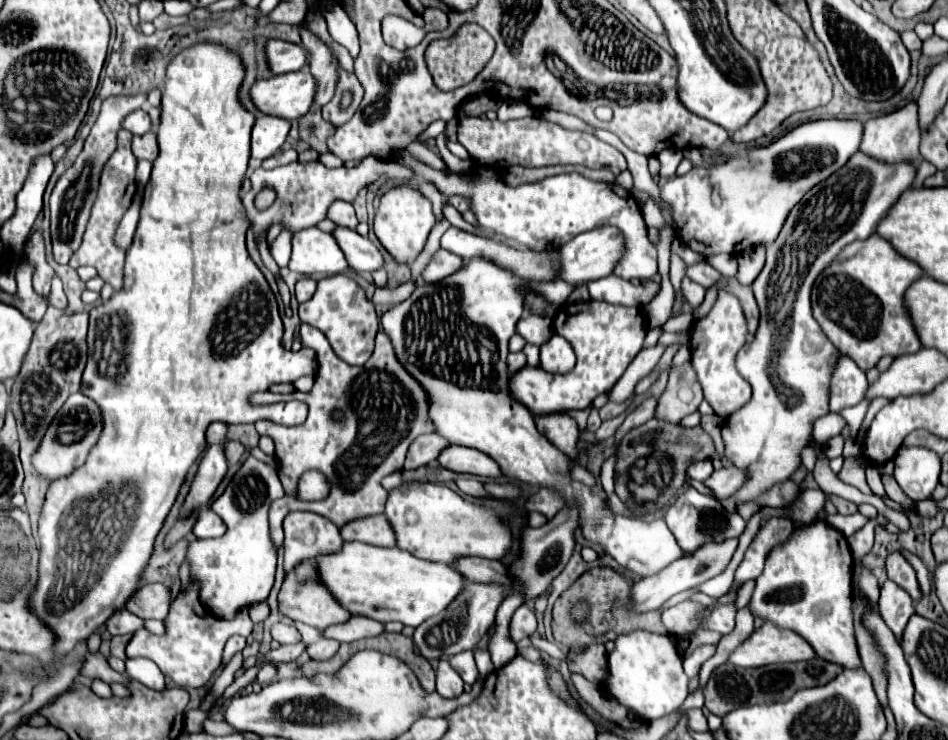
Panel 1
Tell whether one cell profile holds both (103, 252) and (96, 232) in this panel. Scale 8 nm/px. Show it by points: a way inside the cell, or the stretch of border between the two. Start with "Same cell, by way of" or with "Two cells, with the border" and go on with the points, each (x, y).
Same cell, by way of (97, 250)

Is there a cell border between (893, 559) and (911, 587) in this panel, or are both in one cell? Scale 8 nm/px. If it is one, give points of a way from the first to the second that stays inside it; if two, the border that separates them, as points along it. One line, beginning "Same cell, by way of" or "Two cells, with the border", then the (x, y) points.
Same cell, by way of (903, 583)

